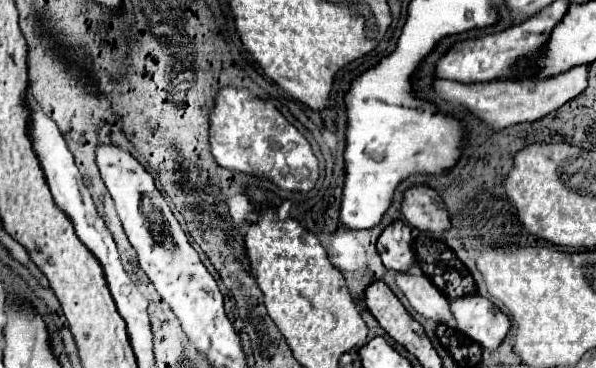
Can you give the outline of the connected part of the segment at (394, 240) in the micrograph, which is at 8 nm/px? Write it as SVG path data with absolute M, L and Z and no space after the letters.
M393 222L377 240L377 250L383 258L383 266L395 272L409 272L413 266L411 228L405 222Z

